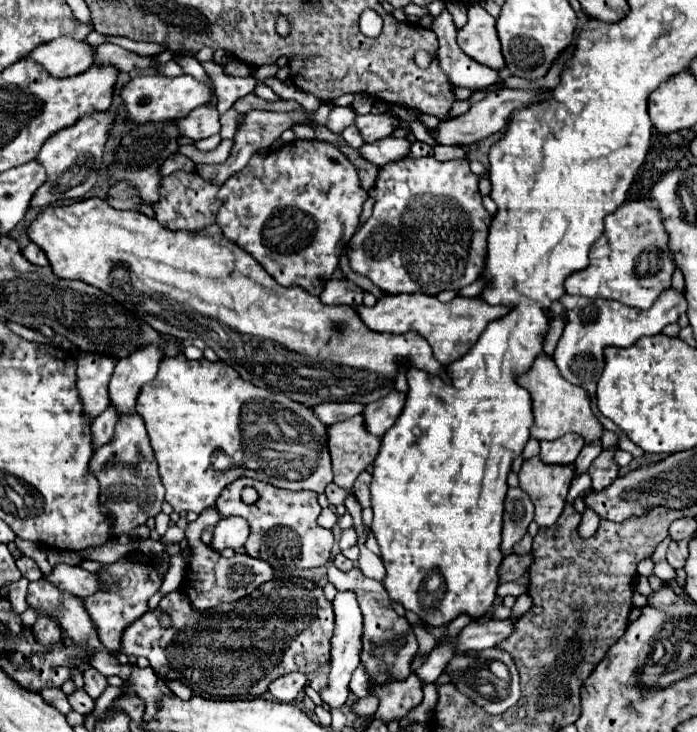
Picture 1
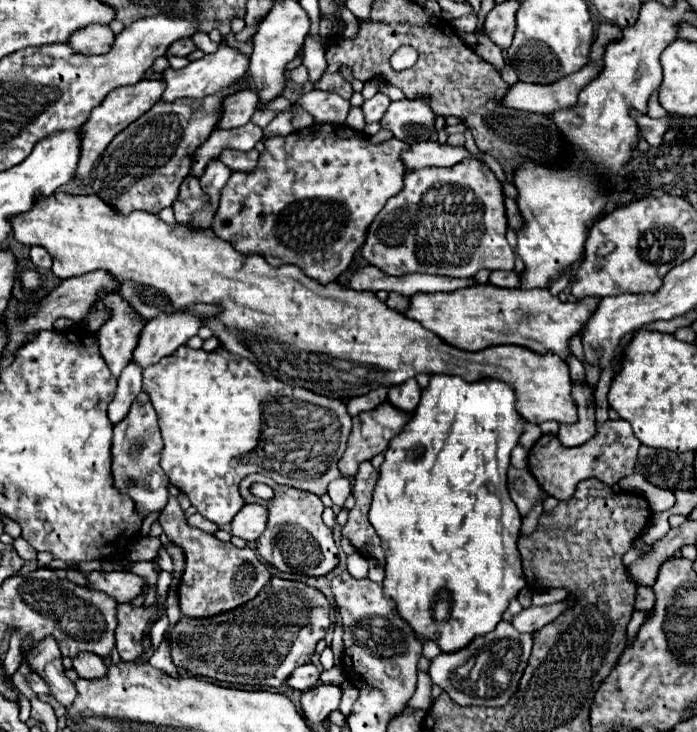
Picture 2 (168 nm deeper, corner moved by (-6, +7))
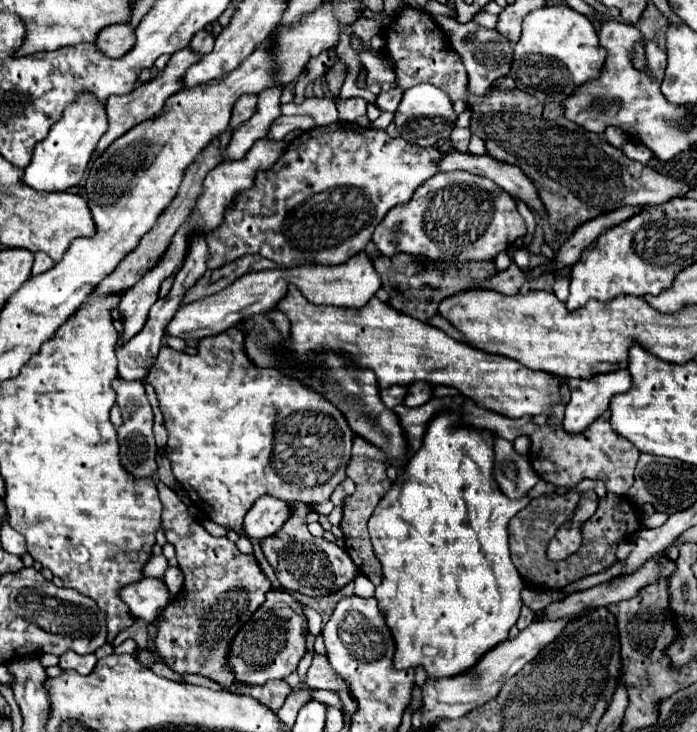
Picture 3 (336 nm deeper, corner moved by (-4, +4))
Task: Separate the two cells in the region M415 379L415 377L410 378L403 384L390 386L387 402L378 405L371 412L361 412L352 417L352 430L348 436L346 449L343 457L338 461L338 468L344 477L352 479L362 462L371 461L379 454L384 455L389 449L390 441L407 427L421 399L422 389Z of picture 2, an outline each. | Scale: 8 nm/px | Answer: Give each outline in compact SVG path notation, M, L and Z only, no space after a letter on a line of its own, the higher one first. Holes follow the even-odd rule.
M410 378L403 384L390 386L388 390L388 402L395 406L395 409L414 413L421 399L422 389L419 387L416 378Z
M385 402L371 412L361 412L359 415L352 417L352 430L348 436L345 452L340 461L338 468L344 477L353 478L357 469L362 462L371 461L379 454L385 454L389 449L390 441L395 439L401 431L407 427L408 422L412 419L414 413L405 412L404 410L395 409L390 402Z

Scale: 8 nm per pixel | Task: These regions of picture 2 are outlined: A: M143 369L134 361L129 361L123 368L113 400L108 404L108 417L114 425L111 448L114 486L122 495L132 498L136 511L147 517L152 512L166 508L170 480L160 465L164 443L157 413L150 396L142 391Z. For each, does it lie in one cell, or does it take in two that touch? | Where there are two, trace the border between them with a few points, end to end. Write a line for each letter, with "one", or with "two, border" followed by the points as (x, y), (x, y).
A: two, border (141, 390), (130, 403), (128, 412), (114, 425)

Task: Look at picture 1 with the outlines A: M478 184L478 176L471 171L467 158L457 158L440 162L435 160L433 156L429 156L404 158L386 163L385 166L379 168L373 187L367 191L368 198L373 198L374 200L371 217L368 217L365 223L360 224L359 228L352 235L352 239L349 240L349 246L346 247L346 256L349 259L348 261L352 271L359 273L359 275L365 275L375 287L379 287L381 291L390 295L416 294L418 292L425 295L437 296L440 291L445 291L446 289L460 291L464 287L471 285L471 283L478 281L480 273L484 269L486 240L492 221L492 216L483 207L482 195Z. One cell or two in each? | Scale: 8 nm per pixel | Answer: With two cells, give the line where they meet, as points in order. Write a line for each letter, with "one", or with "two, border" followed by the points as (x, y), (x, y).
A: one

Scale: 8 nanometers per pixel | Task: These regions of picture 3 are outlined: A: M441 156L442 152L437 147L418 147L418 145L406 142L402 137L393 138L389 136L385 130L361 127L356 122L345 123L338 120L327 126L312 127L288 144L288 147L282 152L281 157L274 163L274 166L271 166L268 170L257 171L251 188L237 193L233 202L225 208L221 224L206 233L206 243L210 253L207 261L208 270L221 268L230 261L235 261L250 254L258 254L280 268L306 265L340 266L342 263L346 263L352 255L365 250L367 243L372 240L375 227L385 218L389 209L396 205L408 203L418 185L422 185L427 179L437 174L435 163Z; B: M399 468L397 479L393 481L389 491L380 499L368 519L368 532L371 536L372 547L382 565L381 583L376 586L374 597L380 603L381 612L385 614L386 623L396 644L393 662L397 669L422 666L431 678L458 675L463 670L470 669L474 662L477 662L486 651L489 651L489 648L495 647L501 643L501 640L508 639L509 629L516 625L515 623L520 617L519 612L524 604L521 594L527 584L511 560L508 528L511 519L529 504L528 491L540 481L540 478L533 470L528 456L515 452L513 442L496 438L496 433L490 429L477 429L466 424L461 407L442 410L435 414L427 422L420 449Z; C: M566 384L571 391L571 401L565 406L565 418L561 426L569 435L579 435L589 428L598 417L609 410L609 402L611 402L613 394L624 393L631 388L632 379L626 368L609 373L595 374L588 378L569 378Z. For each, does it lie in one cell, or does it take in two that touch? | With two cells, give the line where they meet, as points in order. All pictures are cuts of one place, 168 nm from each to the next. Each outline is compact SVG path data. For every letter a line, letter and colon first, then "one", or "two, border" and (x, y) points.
A: one
B: two, border (495, 437), (492, 467), (494, 481), (498, 488), (510, 499), (518, 499), (526, 495)
C: one

